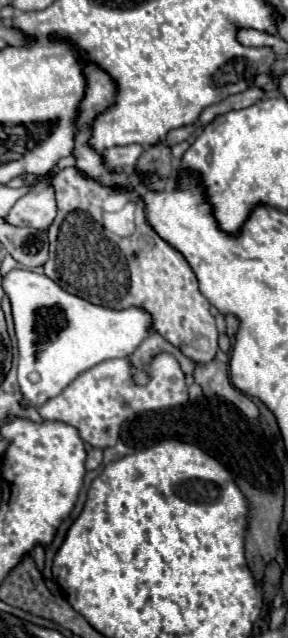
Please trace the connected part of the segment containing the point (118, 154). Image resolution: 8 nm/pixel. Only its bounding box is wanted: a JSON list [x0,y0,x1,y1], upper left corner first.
[102,144,142,168]

